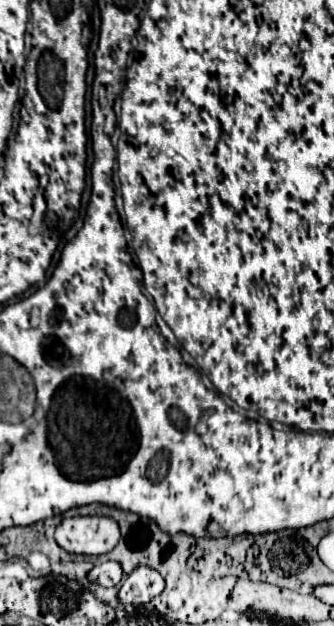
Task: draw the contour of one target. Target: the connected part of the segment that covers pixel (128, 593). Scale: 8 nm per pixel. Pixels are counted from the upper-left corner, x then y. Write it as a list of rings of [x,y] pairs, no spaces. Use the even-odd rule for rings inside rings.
[[[138,566],[123,583],[119,599],[123,605],[145,605],[153,597],[161,595],[165,589],[165,579],[157,569]]]

